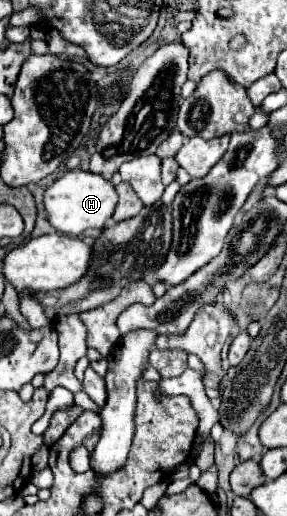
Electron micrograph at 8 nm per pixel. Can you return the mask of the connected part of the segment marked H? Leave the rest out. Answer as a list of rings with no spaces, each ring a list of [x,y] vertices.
[[[80,168],[68,170],[44,190],[44,208],[48,212],[48,222],[58,232],[68,236],[78,236],[86,228],[104,228],[106,220],[116,208],[116,202],[116,190],[108,180],[104,180],[100,174],[92,174]]]

